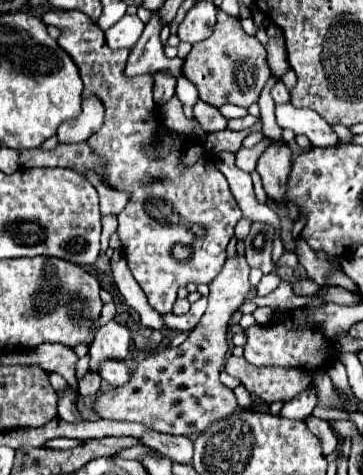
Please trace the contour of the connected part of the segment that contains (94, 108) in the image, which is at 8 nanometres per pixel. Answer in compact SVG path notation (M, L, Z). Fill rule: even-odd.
M99 98L83 100L83 112L75 120L67 120L57 128L57 138L61 144L85 142L103 124L103 104Z

